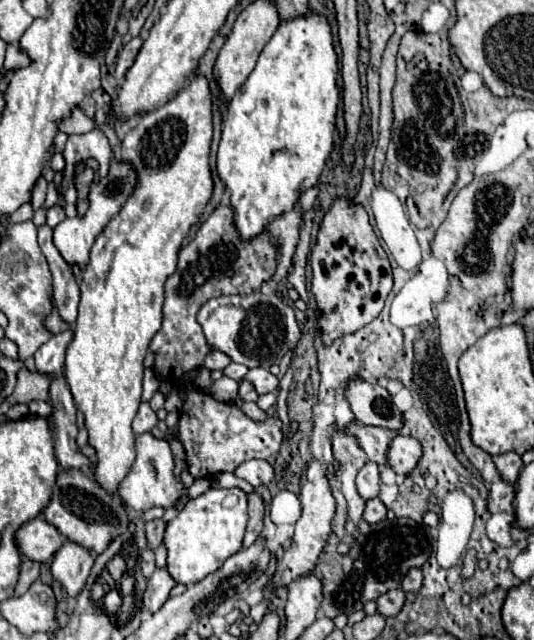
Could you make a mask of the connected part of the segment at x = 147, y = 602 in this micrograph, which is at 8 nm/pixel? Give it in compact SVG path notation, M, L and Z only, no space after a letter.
M167 567L155 569L155 573L151 575L151 579L147 583L147 591L145 591L145 597L143 597L143 607L147 607L149 611L157 611L169 599L169 591L173 587L175 587L175 579L171 579Z

